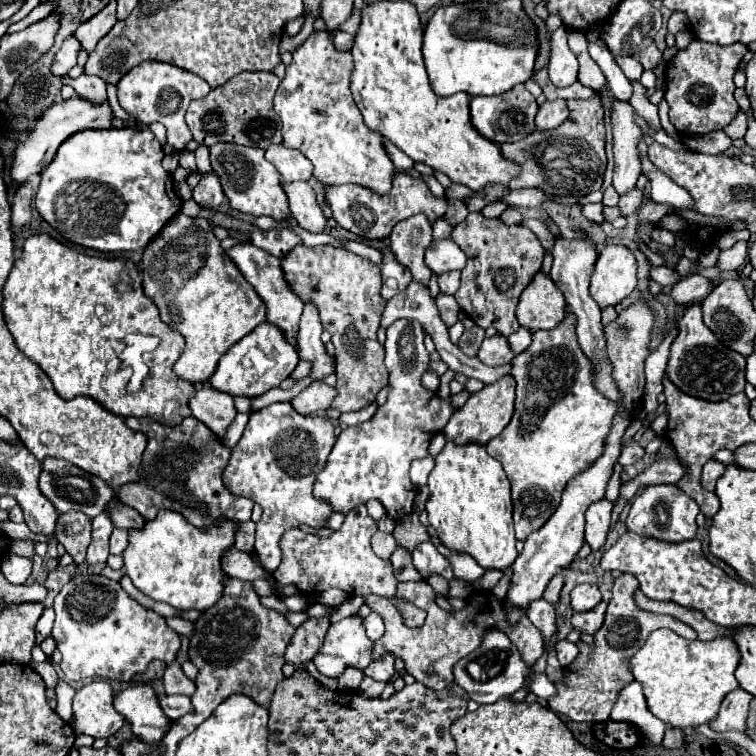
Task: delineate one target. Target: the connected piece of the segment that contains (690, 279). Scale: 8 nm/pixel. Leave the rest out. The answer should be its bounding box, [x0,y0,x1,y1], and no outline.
[669,276,709,304]

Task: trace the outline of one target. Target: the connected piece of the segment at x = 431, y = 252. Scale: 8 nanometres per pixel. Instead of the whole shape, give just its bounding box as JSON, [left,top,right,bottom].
[425,240,467,274]

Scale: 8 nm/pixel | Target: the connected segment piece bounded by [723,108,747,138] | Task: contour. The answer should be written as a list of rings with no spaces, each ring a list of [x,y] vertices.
[[[739,108],[737,118],[735,118],[729,126],[725,126],[723,130],[725,130],[725,134],[729,134],[731,138],[743,138],[743,136],[745,136],[745,130],[747,130],[747,114]]]

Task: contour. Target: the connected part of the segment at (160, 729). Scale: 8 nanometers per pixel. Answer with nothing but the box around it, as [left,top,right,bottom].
[115,684,171,742]

